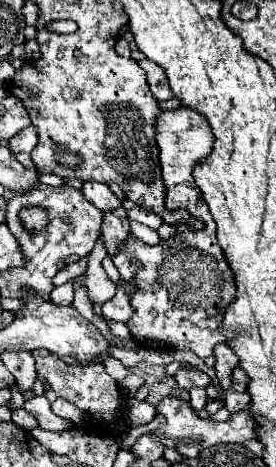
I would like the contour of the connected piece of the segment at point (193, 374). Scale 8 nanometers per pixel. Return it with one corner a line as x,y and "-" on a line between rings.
179,369
175,375
175,381
181,389
191,389
191,387
203,387
205,389
211,383
211,377
199,369

